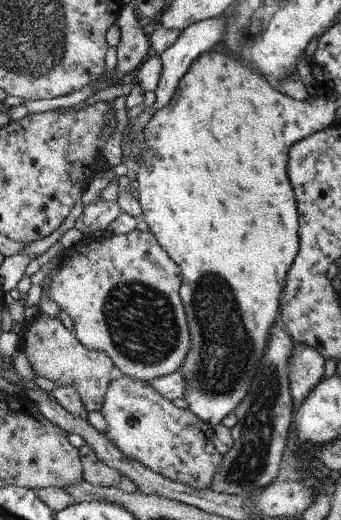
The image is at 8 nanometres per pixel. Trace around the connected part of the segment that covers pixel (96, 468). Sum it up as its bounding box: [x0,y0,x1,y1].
[80,445,137,494]

